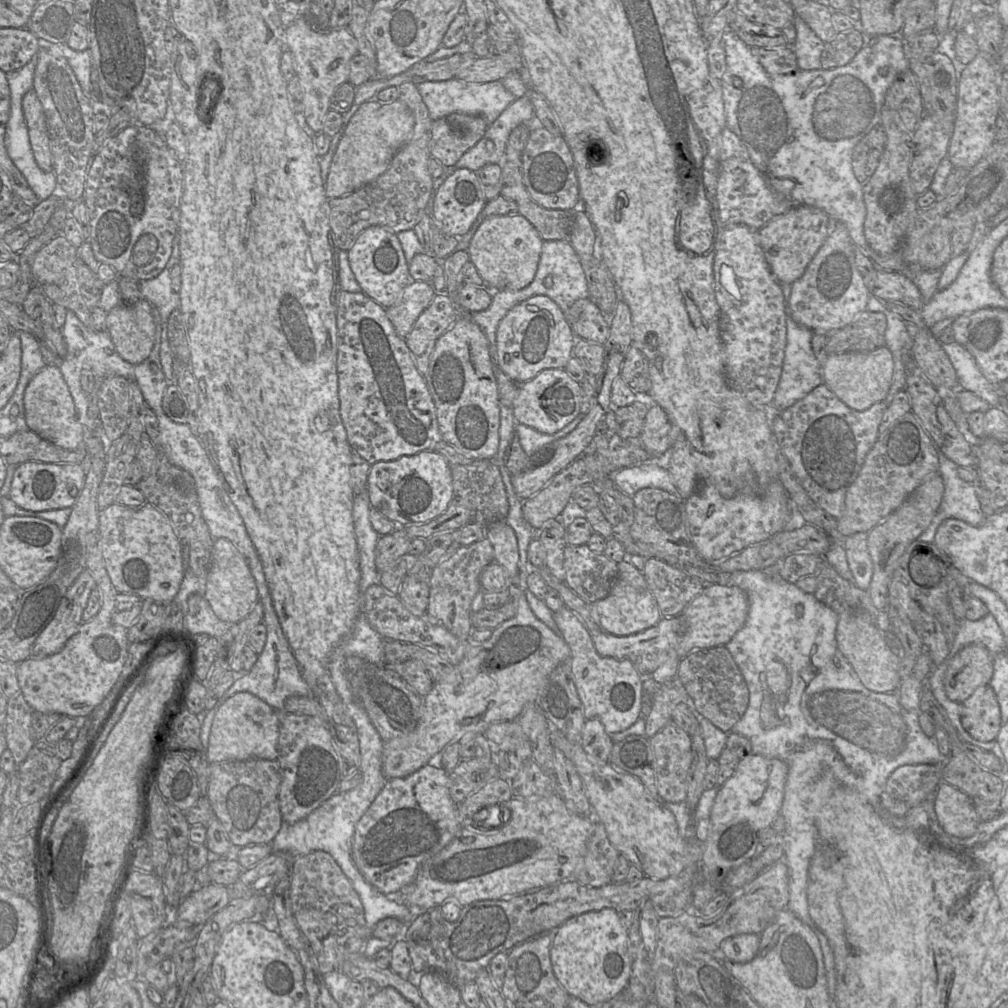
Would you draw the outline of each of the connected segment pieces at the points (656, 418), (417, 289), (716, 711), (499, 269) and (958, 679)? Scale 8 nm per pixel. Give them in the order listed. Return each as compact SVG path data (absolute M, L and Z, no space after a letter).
M649 405L638 440L651 458L669 453L673 445L673 426L667 413L660 406Z
M410 280L395 305L386 308L396 334L403 338L410 333L419 315L430 305L436 291L429 282Z
M725 645L688 653L679 662L677 680L691 698L698 717L704 717L725 733L732 731L747 709L749 691L746 682Z
M522 215L485 217L474 233L468 253L485 285L491 290L520 290L534 279L543 239L537 229Z
M970 644L951 660L945 677L945 693L956 703L966 701L977 688L989 685L994 655L982 644Z

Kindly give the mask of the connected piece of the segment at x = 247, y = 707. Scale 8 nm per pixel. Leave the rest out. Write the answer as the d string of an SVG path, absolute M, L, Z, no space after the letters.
M237 692L217 710L205 755L209 764L249 759L277 759L281 714L249 692Z

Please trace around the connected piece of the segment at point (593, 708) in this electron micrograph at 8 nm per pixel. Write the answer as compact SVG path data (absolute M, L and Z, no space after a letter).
M564 606L553 612L561 637L568 644L571 670L586 719L599 720L610 735L621 732L640 717L642 677L629 660L605 657L596 651L590 632L571 609Z

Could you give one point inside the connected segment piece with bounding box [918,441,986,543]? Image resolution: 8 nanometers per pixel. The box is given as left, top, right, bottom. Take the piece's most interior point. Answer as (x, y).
(960, 501)

